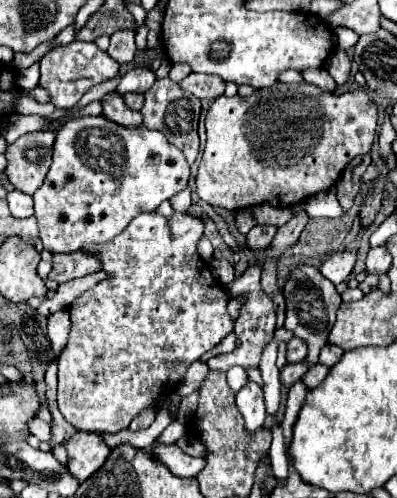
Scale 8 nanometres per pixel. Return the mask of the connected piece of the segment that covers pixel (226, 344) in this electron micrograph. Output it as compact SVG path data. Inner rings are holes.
M232 332L229 335L227 335L216 347L214 347L212 350L204 353L200 360L202 361L208 361L214 356L226 354L231 351L233 351L236 347L236 336Z

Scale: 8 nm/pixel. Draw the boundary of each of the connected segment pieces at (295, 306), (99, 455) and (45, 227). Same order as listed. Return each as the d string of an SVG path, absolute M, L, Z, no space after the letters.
M312 265L294 267L282 285L282 293L286 299L286 323L284 329L292 331L296 337L304 339L308 345L308 367L318 363L320 349L328 343L328 331L336 321L336 311L342 305L342 297L336 293L336 287L318 273Z
M76 431L64 443L68 451L68 469L80 481L88 479L110 453L110 447L98 433L84 433Z
M104 115L68 121L56 135L52 165L44 185L34 193L34 217L38 219L40 241L50 253L74 253L90 243L104 243L122 233L128 223L140 215L154 211L164 199L174 197L188 185L190 167L178 147L174 147L160 131L140 125L140 129L124 129L108 121Z

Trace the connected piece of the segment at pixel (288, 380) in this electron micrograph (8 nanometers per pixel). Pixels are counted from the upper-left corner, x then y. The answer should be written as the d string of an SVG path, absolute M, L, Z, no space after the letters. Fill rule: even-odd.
M304 361L302 363L296 363L296 365L286 365L282 371L280 371L280 385L282 387L290 387L294 381L298 381L304 373L306 373L306 365Z

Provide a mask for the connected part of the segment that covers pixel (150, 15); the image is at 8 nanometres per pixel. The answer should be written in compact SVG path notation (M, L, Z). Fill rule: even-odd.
M158 6L147 13L145 24L148 26L149 29L159 31L161 29L162 22L163 11Z

